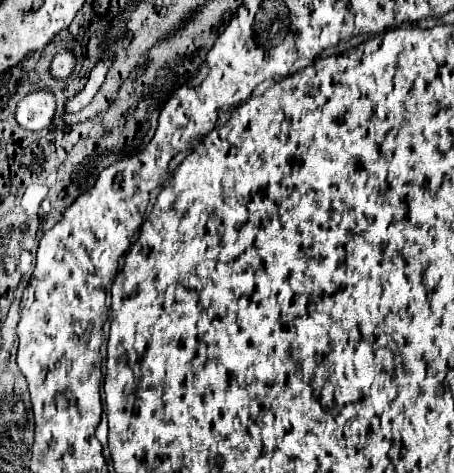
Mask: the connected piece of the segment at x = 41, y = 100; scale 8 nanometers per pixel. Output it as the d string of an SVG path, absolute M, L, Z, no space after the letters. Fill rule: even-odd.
M48 89L30 91L16 107L16 121L26 131L42 131L50 127L56 111L56 99Z

